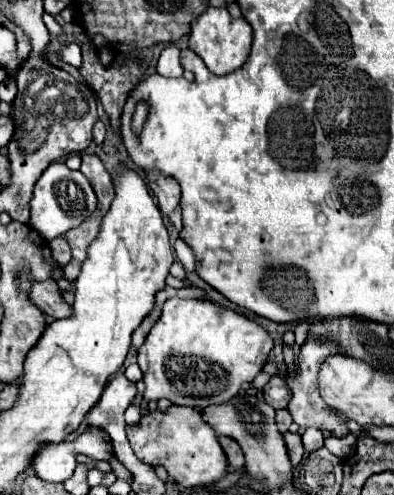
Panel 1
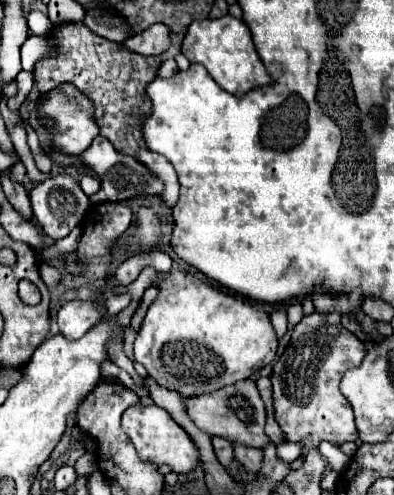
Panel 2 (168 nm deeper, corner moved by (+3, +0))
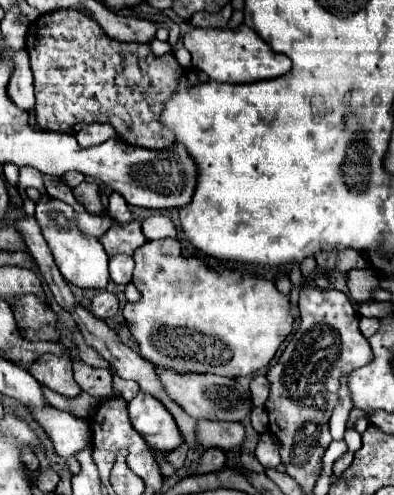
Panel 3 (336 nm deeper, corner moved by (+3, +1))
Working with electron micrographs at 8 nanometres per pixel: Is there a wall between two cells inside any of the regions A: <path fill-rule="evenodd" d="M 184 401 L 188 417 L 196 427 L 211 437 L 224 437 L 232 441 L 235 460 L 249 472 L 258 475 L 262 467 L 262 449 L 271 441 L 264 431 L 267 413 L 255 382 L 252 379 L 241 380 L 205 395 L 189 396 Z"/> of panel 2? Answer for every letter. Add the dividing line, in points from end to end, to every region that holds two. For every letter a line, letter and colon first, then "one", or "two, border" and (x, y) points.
A: two, border (233, 443), (241, 442), (246, 445), (252, 445), (261, 451)

